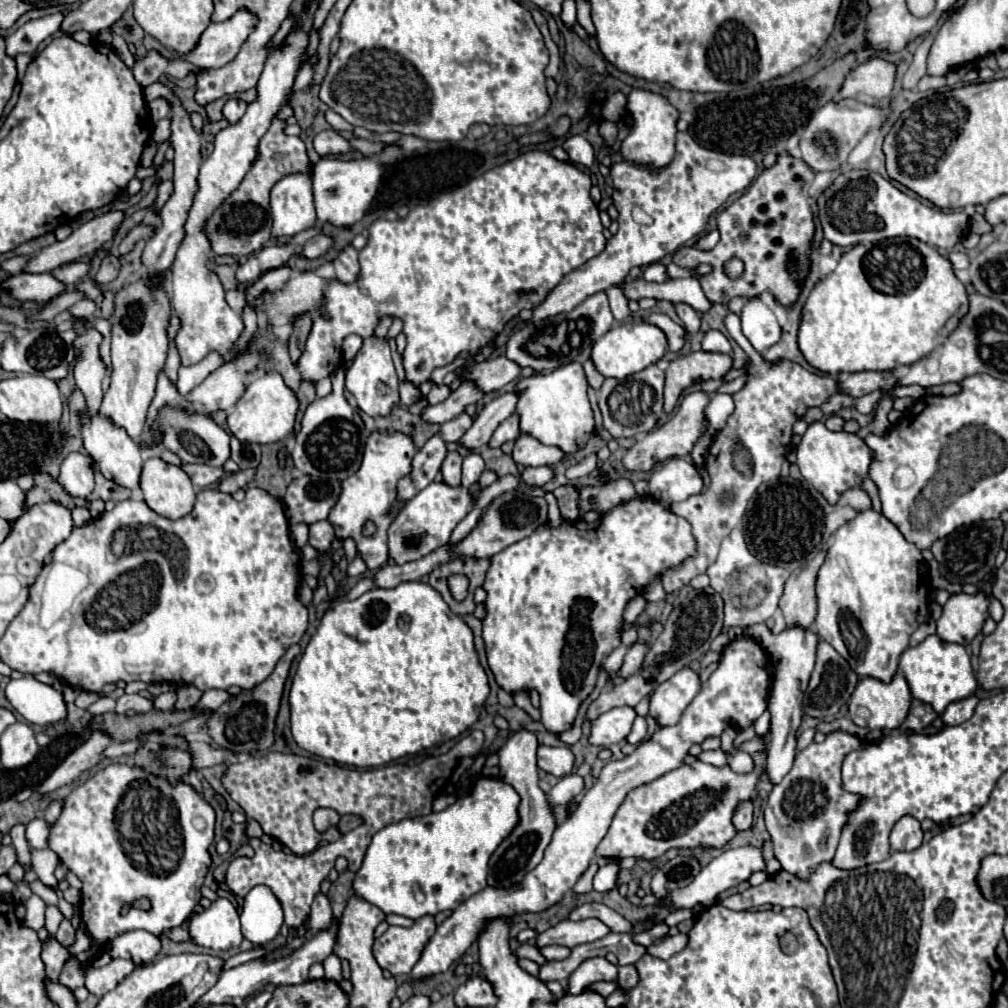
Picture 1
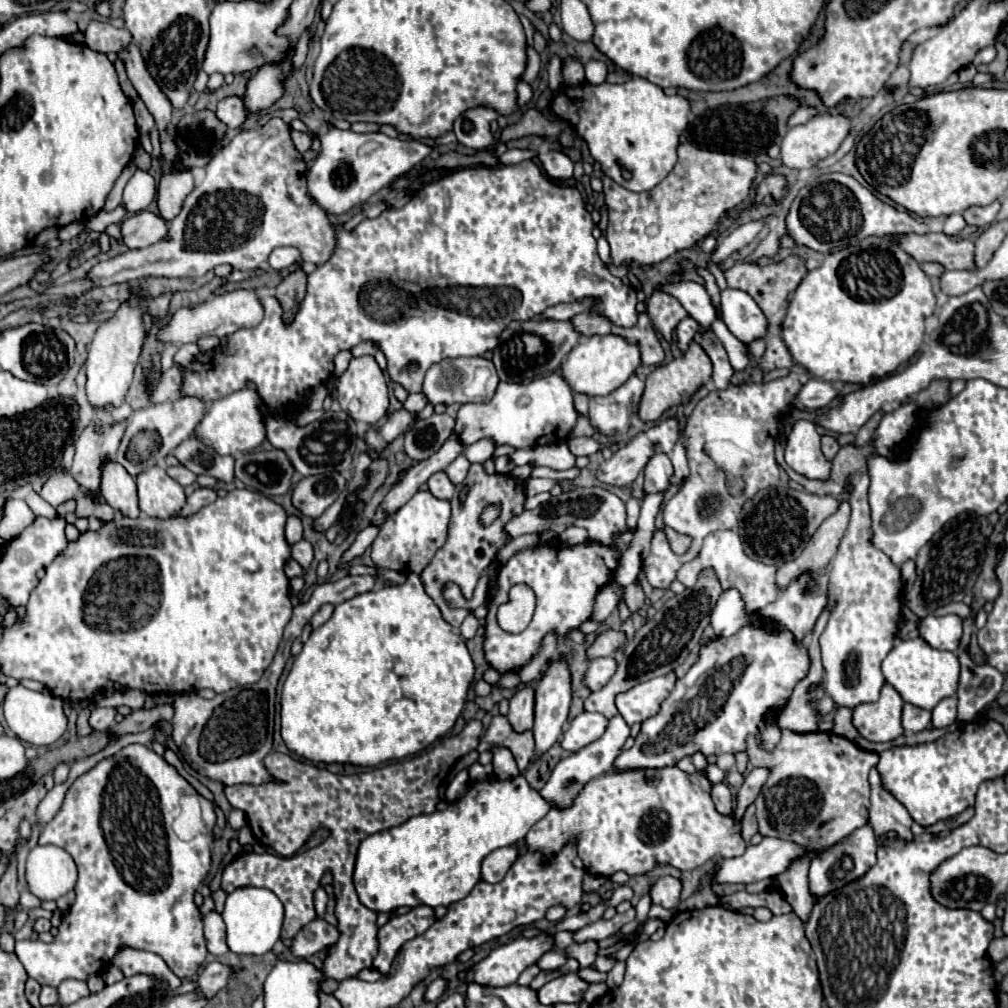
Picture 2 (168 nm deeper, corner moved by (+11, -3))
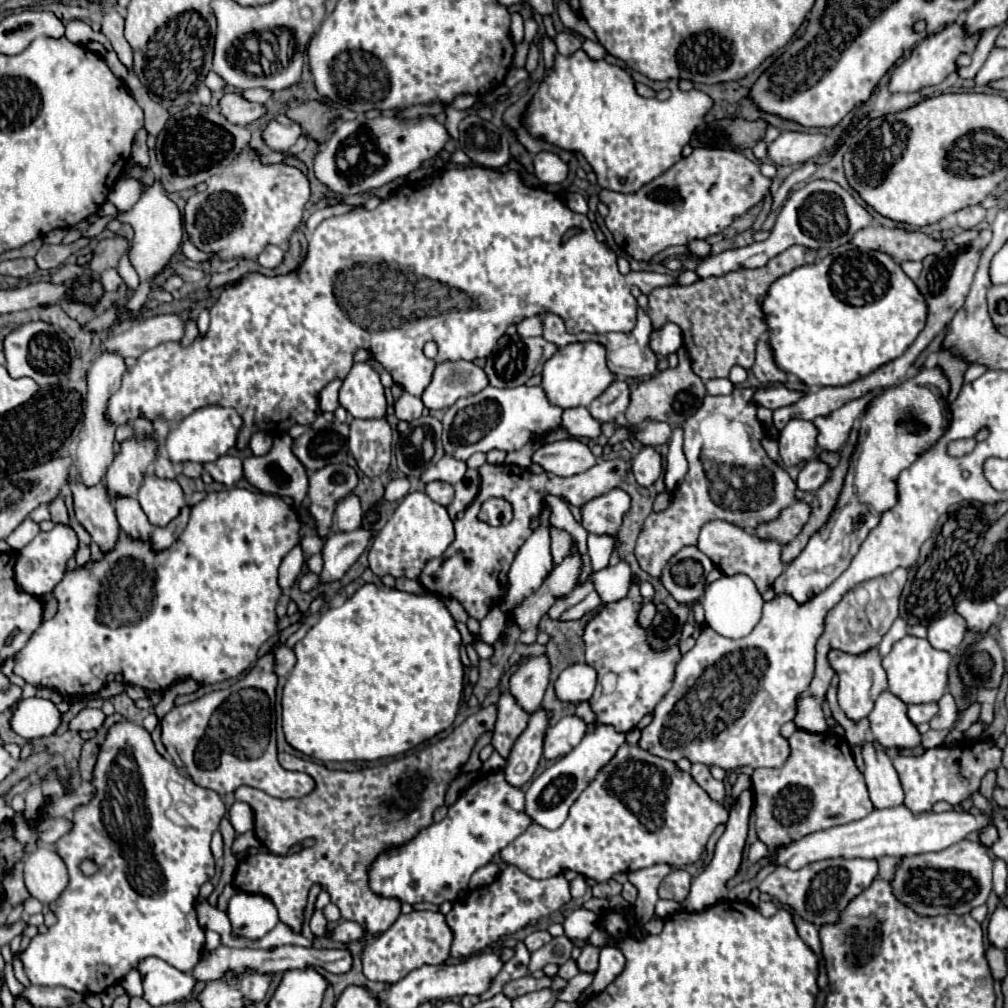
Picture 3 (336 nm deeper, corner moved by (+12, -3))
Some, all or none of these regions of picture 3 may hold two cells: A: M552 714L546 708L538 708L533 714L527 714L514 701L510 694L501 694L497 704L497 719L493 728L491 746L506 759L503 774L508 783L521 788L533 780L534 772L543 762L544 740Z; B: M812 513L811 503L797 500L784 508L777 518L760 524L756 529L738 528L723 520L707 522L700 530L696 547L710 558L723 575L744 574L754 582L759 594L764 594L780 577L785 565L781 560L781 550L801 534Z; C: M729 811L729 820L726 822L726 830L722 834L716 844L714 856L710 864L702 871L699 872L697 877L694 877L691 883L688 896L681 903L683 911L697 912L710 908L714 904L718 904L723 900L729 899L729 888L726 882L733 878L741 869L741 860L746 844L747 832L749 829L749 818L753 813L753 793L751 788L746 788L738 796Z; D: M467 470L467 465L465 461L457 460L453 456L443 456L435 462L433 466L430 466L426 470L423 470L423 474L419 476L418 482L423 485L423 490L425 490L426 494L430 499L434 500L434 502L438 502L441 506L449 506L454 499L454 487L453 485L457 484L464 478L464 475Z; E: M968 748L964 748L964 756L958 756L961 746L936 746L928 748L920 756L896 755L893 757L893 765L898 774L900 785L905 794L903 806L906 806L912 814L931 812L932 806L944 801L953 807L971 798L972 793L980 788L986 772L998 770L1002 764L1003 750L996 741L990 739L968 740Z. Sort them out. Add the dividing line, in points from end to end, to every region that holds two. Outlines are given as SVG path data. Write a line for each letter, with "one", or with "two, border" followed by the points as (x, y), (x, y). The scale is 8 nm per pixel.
A: two, border (531, 714), (527, 725), (511, 746), (507, 759)
B: two, border (752, 530), (760, 539), (778, 541), (783, 545)
C: one
D: two, border (423, 485), (428, 481), (436, 479), (446, 481), (452, 485)
E: one

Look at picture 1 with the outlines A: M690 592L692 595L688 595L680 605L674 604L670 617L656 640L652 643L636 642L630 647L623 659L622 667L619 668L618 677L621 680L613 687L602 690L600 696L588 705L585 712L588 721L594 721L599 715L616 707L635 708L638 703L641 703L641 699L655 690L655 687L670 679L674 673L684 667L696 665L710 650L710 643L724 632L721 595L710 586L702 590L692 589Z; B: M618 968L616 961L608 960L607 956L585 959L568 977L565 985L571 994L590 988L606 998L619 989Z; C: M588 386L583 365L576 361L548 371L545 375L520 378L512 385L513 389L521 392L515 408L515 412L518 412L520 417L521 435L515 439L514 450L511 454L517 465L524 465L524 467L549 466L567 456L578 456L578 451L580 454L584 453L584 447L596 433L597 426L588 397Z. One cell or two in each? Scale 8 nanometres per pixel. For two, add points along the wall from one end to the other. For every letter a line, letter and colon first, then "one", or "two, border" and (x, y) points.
A: two, border (649, 643), (638, 670), (621, 679)
B: two, border (616, 980), (596, 981), (588, 987)
C: two, border (521, 434), (529, 433), (543, 444), (559, 448), (566, 456)

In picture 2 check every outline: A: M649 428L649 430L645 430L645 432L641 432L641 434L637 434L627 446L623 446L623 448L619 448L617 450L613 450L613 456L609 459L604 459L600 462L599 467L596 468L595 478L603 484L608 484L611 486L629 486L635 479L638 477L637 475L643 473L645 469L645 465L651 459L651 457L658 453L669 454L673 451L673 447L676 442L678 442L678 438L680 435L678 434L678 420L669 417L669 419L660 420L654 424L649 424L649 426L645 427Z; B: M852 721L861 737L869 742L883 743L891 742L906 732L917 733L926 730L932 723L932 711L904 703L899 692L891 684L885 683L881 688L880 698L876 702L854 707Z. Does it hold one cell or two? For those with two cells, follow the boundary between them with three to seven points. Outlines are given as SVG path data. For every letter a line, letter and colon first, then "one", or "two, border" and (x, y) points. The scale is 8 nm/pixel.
A: one
B: two, border (904, 703), (901, 709), (901, 725), (907, 731)

